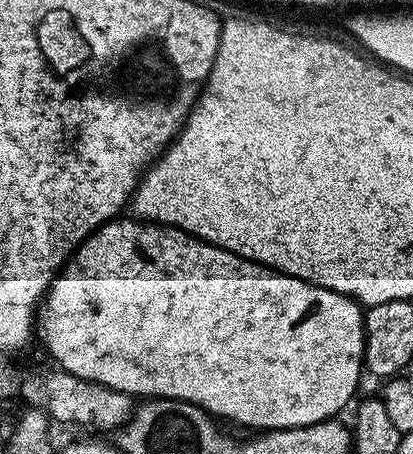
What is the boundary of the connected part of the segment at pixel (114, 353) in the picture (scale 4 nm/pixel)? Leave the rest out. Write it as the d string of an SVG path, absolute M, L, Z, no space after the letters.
M117 216L110 222L99 226L96 231L90 235L87 240L72 252L72 257L68 259L63 270L56 275L56 279L52 281L52 285L48 288L48 293L44 295L43 302L38 307L38 334L44 337L44 346L48 349L48 354L53 358L55 365L61 370L70 372L74 376L78 376L82 380L90 380L102 384L106 388L114 388L118 392L126 392L133 396L143 396L149 398L178 398L182 402L189 402L202 410L208 411L209 415L215 416L217 419L229 418L232 422L241 422L244 426L260 426L261 431L266 430L285 430L291 426L309 426L310 424L318 424L326 422L337 417L336 414L352 397L356 394L356 385L360 382L360 374L364 370L364 310L355 298L348 298L345 294L334 292L330 288L322 288L316 286L312 282L307 282L301 278L295 278L289 274L281 274L278 270L271 270L268 266L263 266L257 262L246 260L242 256L238 256L234 252L226 252L222 248L218 248L209 242L203 242L200 238L195 238L193 234L186 233L185 230L179 230L173 226L161 226L154 222L145 222L137 220L135 217Z

